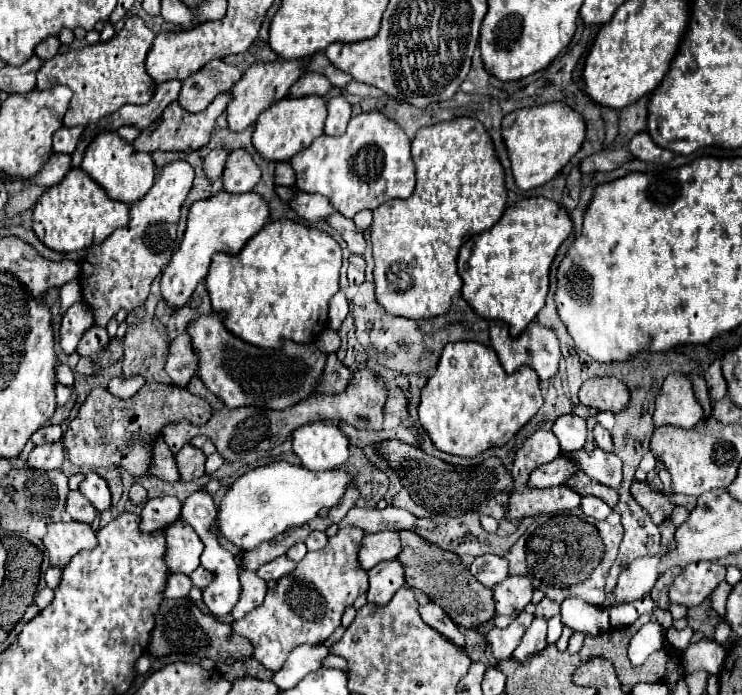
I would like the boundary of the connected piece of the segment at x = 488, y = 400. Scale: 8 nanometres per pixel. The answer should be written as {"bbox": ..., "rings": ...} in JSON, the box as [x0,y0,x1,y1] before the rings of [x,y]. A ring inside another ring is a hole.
{"bbox":[419,342,541,458],"rings":[[[453,342],[443,348],[435,374],[421,390],[419,422],[439,450],[473,458],[487,448],[509,442],[541,406],[541,382],[529,366],[507,374],[489,346]]]}

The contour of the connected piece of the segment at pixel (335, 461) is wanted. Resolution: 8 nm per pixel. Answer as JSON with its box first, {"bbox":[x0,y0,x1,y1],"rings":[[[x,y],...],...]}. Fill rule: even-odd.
{"bbox":[291,422,349,470],"rings":[[[309,422],[291,434],[293,452],[307,470],[341,468],[349,456],[347,436],[331,422]]]}

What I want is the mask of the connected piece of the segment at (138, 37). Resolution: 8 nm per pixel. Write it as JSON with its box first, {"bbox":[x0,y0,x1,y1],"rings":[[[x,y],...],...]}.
{"bbox":[37,16,155,126],"rings":[[[129,16],[123,30],[111,40],[73,48],[45,60],[37,74],[37,88],[47,90],[61,84],[71,88],[73,100],[63,118],[65,126],[91,126],[101,118],[111,116],[123,104],[147,104],[155,92],[155,84],[145,74],[145,56],[153,38],[155,32],[147,28],[139,16]]]}

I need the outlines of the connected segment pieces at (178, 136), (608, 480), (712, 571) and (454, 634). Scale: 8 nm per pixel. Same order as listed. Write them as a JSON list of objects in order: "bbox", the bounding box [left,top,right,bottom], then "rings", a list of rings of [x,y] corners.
[{"bbox":[133,92,231,152],"rings":[[[221,92],[203,112],[199,114],[191,114],[187,110],[181,108],[181,104],[175,100],[171,102],[163,114],[159,116],[159,120],[155,120],[155,130],[153,132],[141,132],[133,146],[139,152],[155,152],[155,150],[175,150],[175,152],[191,152],[191,150],[199,150],[201,146],[205,146],[209,142],[211,132],[215,130],[215,122],[217,118],[225,112],[227,104],[231,102],[231,92]]]},{"bbox":[561,448,621,488],"rings":[[[595,448],[593,452],[575,450],[575,452],[561,452],[561,458],[567,456],[571,462],[575,462],[589,478],[593,478],[599,484],[605,484],[609,488],[619,488],[621,484],[621,462],[611,452],[603,452],[601,448]]]},{"bbox":[669,562,725,606],"rings":[[[697,562],[687,566],[669,586],[669,602],[699,606],[725,578],[725,566],[719,562]]]},{"bbox":[419,602,465,646],"rings":[[[427,602],[425,606],[419,608],[419,612],[421,612],[421,618],[423,618],[429,626],[433,626],[439,634],[443,634],[445,638],[449,638],[449,642],[455,642],[457,646],[465,646],[465,638],[463,638],[463,634],[459,632],[457,624],[455,624],[439,606],[435,606],[433,602]]]}]

